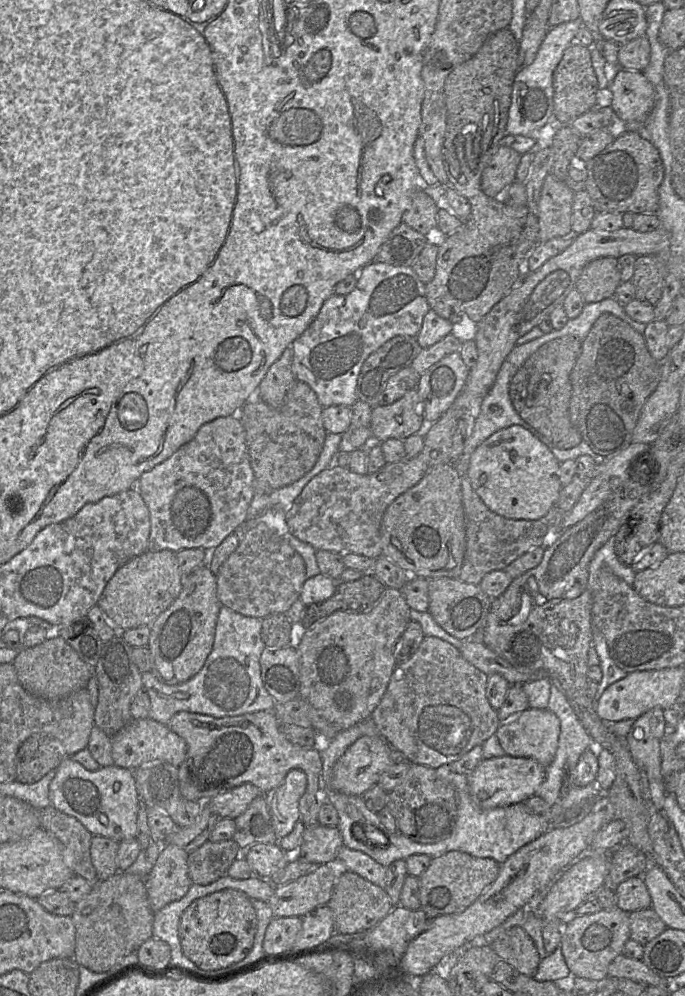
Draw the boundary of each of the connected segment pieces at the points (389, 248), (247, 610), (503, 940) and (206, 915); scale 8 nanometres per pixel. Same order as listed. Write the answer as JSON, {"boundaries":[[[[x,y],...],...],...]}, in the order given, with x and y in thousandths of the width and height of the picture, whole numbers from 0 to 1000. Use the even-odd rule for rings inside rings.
{"boundaries":[[[[585,223],[558,245],[547,262],[601,267],[623,244],[620,236]]],[[[415,519],[407,521],[407,531],[378,525],[366,531],[352,529],[352,541],[345,552],[320,570],[317,599],[324,608],[356,618],[384,621],[396,616],[418,615],[438,599],[448,581],[441,558],[419,542]]],[[[762,930],[733,937],[718,948],[721,955],[758,977],[778,981],[790,962],[784,951]]],[[[327,893],[293,901],[267,916],[261,943],[267,958],[292,974],[312,976],[353,965],[369,951],[375,919],[353,895]]]]}

